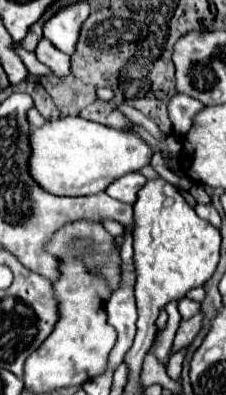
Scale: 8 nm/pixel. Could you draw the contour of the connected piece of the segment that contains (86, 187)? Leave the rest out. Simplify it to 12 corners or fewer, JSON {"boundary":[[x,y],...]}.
{"boundary":[[80,116],[30,132],[30,176],[88,196],[150,162],[136,134]]}

